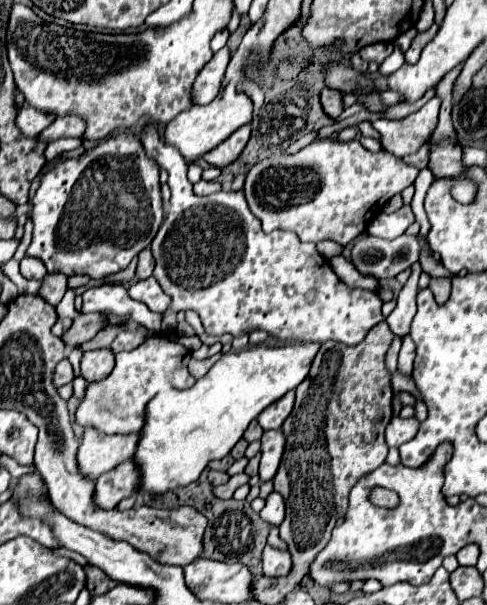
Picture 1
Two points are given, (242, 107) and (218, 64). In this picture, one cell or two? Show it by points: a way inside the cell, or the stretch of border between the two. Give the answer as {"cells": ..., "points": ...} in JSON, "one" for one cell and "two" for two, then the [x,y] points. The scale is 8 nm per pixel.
{"cells":"two","points":[[192,105],[207,105],[215,99],[215,96],[220,92],[231,57]]}

